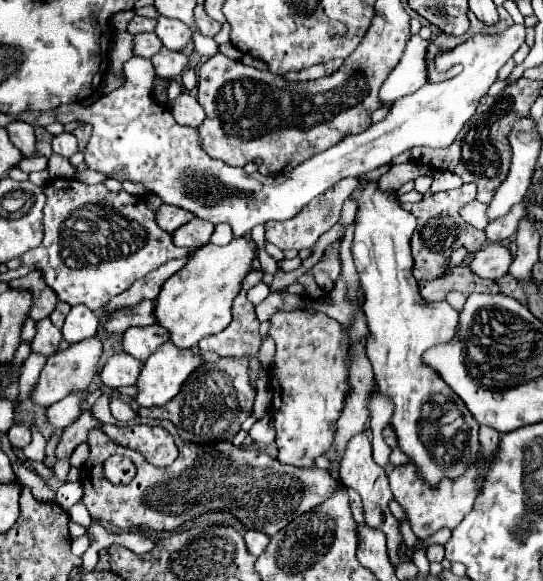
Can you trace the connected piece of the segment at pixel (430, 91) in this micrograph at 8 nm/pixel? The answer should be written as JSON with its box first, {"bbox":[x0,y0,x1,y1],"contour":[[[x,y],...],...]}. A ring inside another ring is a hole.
{"bbox":[17,24,525,238],"contour":[[[513,24],[503,34],[471,36],[467,42],[461,42],[453,50],[437,52],[435,60],[455,60],[455,56],[461,56],[463,72],[457,74],[451,80],[421,86],[417,92],[395,100],[391,112],[381,122],[371,124],[365,132],[361,132],[357,136],[347,136],[343,142],[335,144],[333,148],[325,150],[323,154],[317,154],[315,158],[309,158],[307,162],[297,166],[293,172],[277,174],[277,176],[263,176],[259,172],[247,174],[243,168],[235,168],[235,166],[229,166],[221,160],[213,160],[199,146],[197,128],[177,124],[169,106],[161,104],[153,98],[155,70],[153,70],[151,60],[145,60],[145,58],[135,58],[135,56],[129,58],[123,64],[127,84],[119,90],[113,90],[111,94],[101,96],[97,102],[93,102],[87,108],[83,108],[81,104],[67,104],[67,106],[59,106],[57,110],[47,110],[47,112],[23,112],[23,114],[17,114],[17,118],[31,124],[31,126],[47,126],[53,120],[81,120],[81,122],[91,124],[93,132],[91,132],[91,138],[89,138],[85,150],[83,150],[83,156],[85,156],[83,162],[89,170],[97,170],[97,172],[105,174],[107,178],[113,178],[113,180],[119,180],[119,182],[129,180],[129,182],[143,184],[147,190],[157,194],[165,204],[173,204],[177,208],[189,210],[195,218],[207,220],[211,224],[229,224],[233,228],[233,236],[241,238],[247,232],[251,232],[253,226],[265,224],[267,220],[289,220],[289,218],[293,218],[295,214],[299,214],[299,210],[307,202],[311,202],[313,198],[323,194],[327,188],[331,188],[335,182],[339,182],[339,178],[347,178],[347,176],[357,176],[359,178],[365,172],[371,172],[371,170],[375,170],[383,164],[389,164],[395,156],[399,156],[405,150],[411,150],[415,146],[427,146],[427,148],[449,146],[455,140],[455,136],[459,134],[459,130],[465,126],[465,122],[475,114],[481,96],[487,94],[489,86],[497,80],[499,68],[513,56],[515,50],[519,50],[519,46],[523,42],[525,42],[525,26],[523,24]],[[211,178],[215,180],[213,188],[209,188],[209,184],[207,184],[207,180],[211,180]]]}

